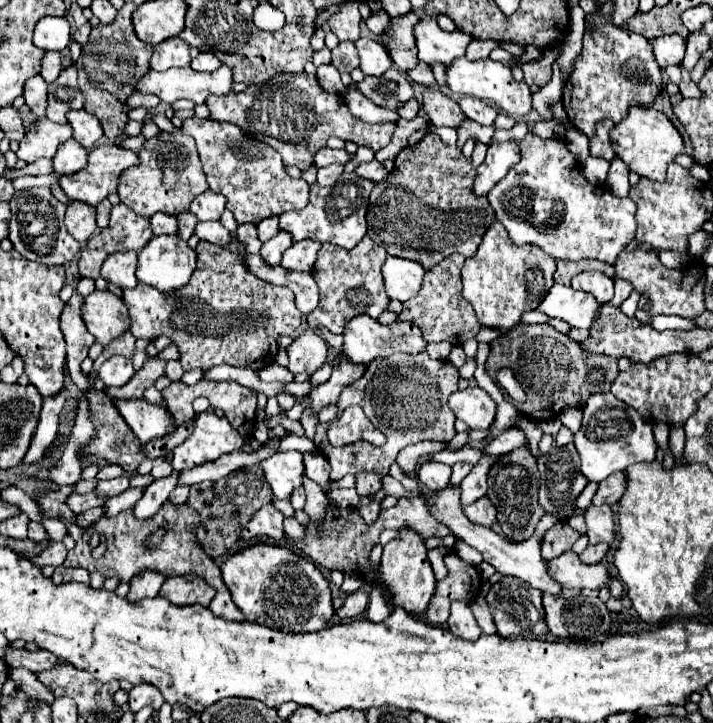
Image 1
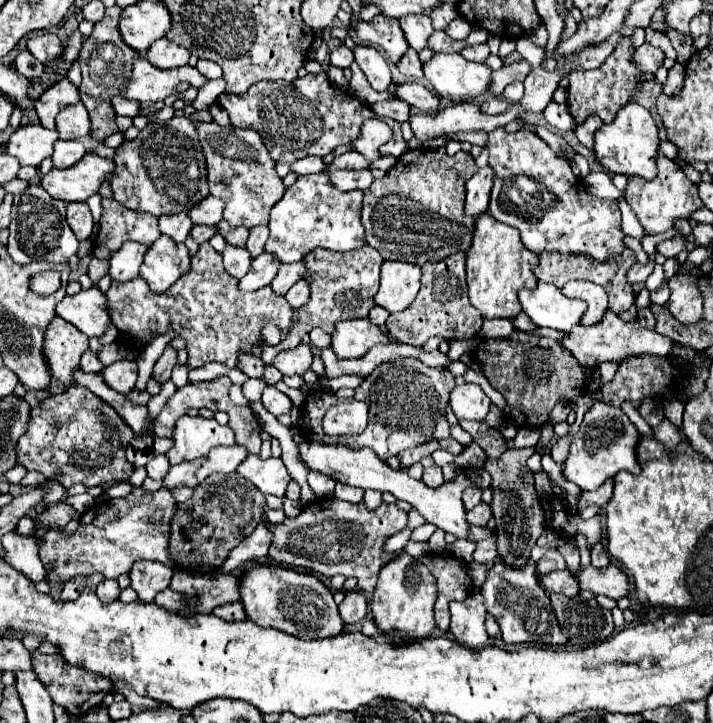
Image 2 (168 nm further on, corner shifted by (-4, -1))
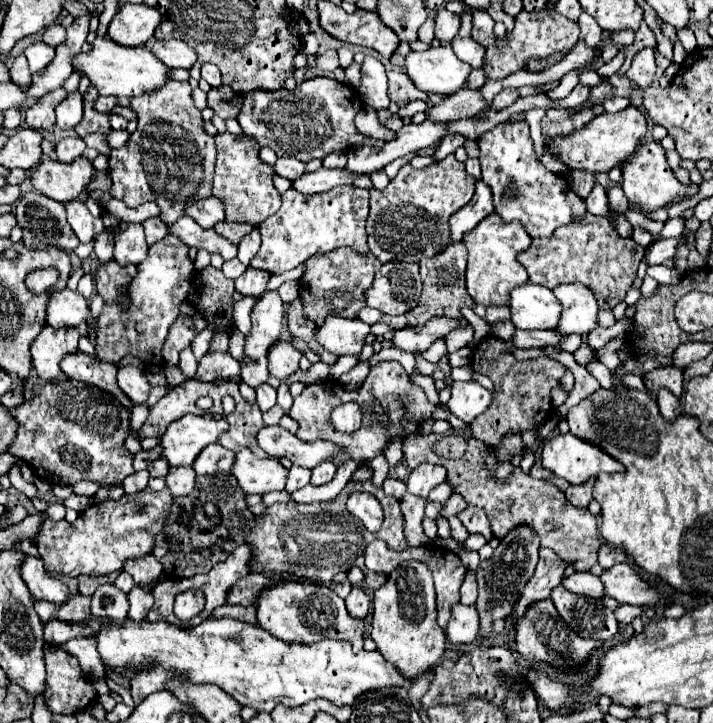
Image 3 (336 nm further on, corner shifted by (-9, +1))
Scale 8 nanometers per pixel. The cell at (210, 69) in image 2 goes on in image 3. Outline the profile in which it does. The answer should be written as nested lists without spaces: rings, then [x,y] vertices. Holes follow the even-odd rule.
[[[204,64],[202,66],[202,78],[210,84],[210,86],[220,86],[220,70],[214,66],[214,64]]]

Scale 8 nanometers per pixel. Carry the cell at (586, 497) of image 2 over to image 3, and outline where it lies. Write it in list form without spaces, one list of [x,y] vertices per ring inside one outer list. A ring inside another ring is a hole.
[[[590,478],[588,482],[584,482],[580,486],[568,486],[568,490],[564,494],[566,494],[566,498],[572,506],[588,506],[590,500],[592,500],[594,484],[596,484],[596,480]]]

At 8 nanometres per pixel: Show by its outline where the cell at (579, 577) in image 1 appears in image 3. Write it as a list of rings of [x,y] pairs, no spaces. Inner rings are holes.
[[[620,562],[610,570],[604,570],[600,580],[604,582],[604,594],[612,596],[620,604],[648,606],[658,600],[658,590],[650,588],[628,562]]]

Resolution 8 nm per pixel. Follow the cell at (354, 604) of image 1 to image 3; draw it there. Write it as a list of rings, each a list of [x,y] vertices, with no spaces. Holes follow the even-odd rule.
[[[354,586],[352,592],[346,596],[346,608],[348,608],[350,616],[366,618],[370,612],[370,598],[366,596],[366,592],[362,588]]]

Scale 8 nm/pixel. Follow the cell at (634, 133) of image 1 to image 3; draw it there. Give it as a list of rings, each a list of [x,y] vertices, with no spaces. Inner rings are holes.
[[[634,106],[624,108],[616,114],[600,114],[596,116],[588,126],[582,130],[576,130],[570,136],[564,138],[552,138],[552,150],[572,168],[572,170],[586,170],[586,172],[610,172],[616,166],[622,166],[632,154],[636,154],[636,148],[640,146],[640,140],[648,132],[648,122],[644,112],[640,112]]]

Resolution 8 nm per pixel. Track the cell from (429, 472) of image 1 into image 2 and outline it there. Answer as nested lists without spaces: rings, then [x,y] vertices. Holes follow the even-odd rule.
[[[431,466],[431,468],[425,468],[423,470],[423,476],[421,476],[421,482],[427,484],[429,488],[437,488],[441,486],[445,480],[443,480],[443,472],[439,466]]]

